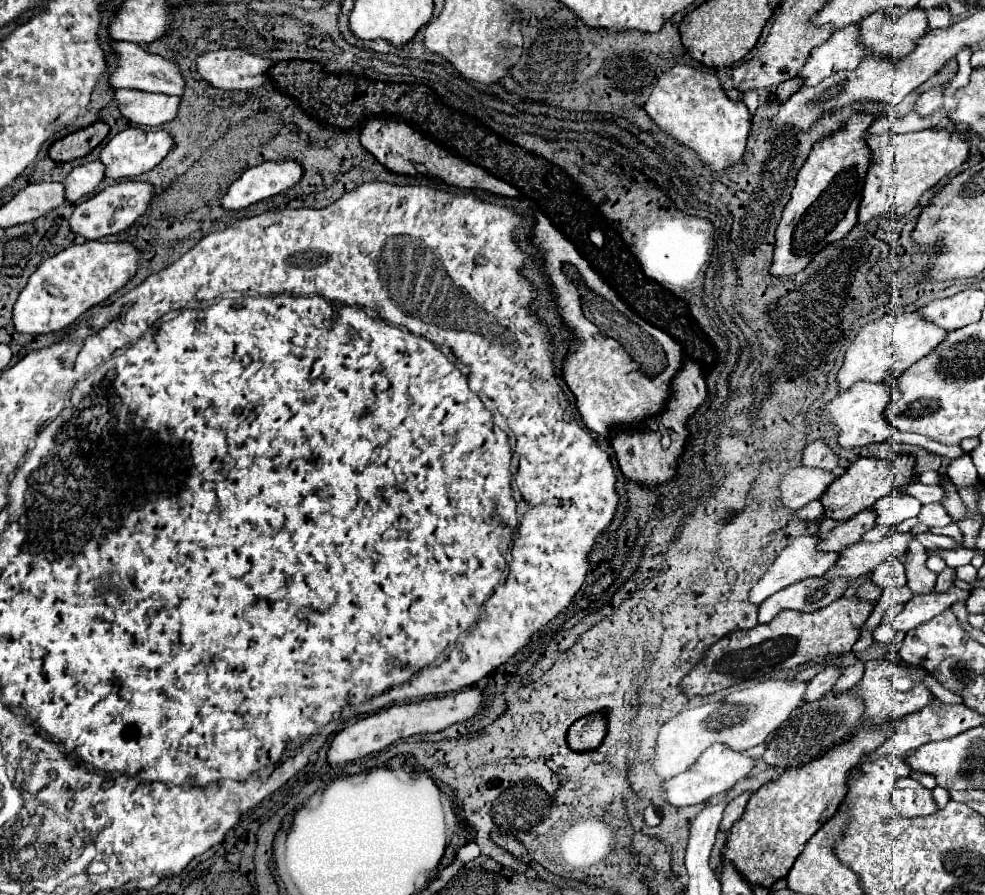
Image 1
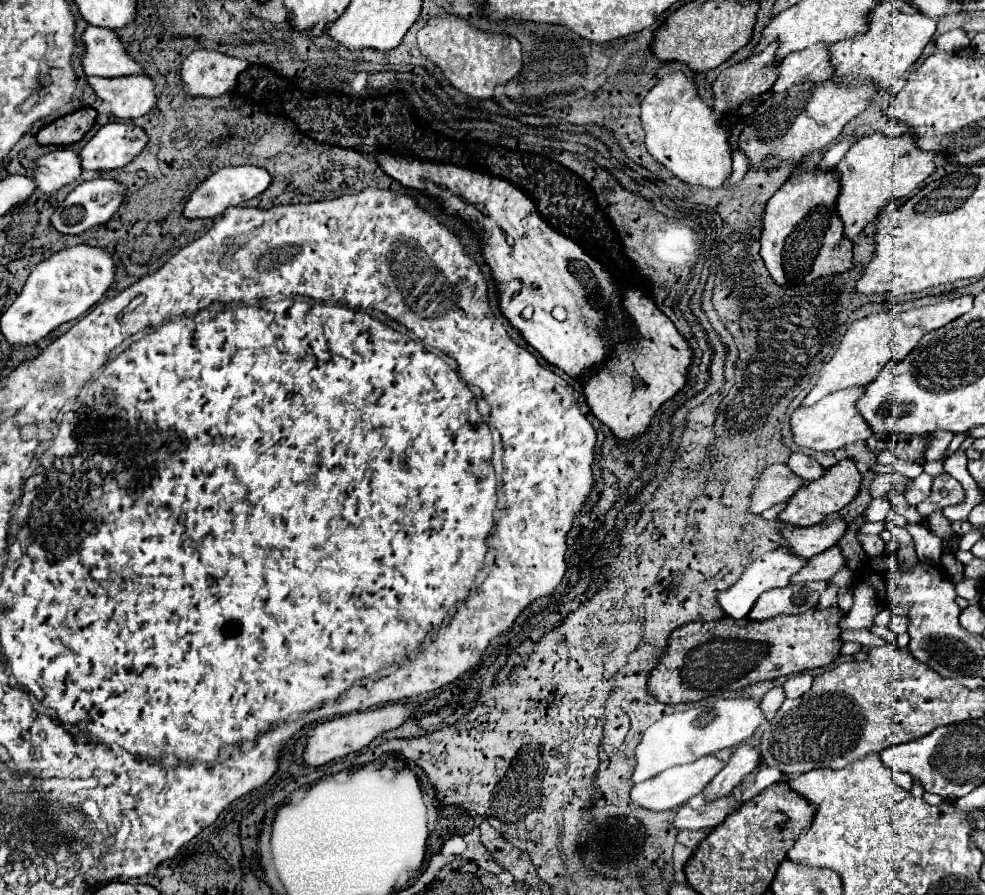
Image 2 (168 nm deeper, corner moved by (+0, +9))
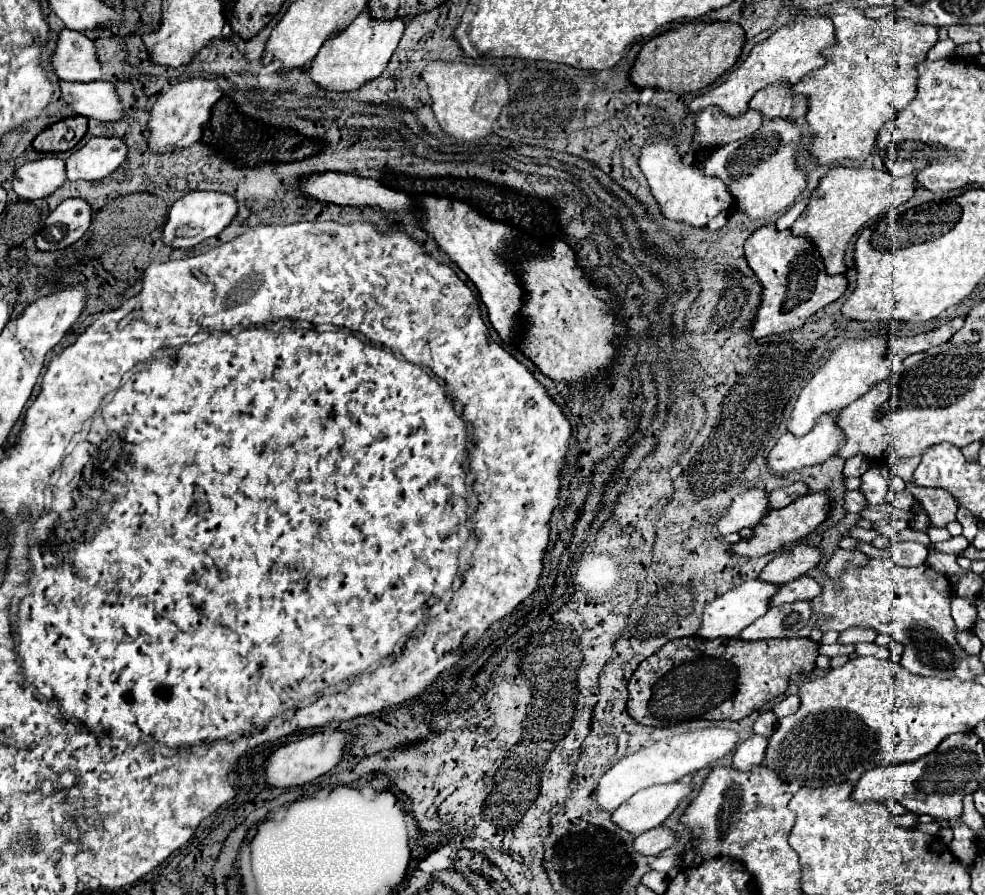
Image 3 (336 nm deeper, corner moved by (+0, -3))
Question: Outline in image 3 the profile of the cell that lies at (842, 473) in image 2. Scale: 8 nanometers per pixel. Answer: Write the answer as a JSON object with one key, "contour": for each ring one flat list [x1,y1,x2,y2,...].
{"contour":[[818,492,818,494,806,494,802,498,798,498,798,502,792,502,790,506,786,508,780,508,780,510,770,510,762,522,758,522,758,526,752,528,752,538,748,540,740,540,736,544,730,546,730,554,732,556,740,556,740,558,760,558,768,552,774,552,778,548,782,548,784,544,790,544,790,542,798,542,802,538,806,538,812,530,818,528,820,522,826,520,828,516,828,510,830,510,830,498,824,494,824,492]]}

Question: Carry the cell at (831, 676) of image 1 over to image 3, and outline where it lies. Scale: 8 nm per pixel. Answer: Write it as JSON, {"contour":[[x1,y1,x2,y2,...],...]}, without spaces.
{"contour":[[788,696,788,698,784,698,782,702,778,702,778,704,772,708,772,712,774,712,778,718,786,718,786,716,794,714,794,712,798,710,798,706,800,706,800,698]]}

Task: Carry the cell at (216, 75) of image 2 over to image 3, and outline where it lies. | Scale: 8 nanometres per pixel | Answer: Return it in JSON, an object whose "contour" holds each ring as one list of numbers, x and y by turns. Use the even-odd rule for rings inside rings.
{"contour":[[194,78,194,80,180,80,176,86,172,86,166,94,162,94,150,108,150,120,148,120,148,150,155,153,165,153,170,149,183,149,200,140,202,126,208,122,206,116,210,116,212,106,222,98,222,92,216,84,216,80,208,78],[178,94,178,96,176,96],[206,118,206,120,204,120],[163,148,168,148,161,152]]}

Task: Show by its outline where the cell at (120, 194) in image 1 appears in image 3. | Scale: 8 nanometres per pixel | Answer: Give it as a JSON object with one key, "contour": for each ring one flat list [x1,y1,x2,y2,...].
{"contour":[[70,198,58,204,58,208,46,218,44,228,34,236,38,250,52,252,64,250,80,240,90,226,92,208,80,198]]}

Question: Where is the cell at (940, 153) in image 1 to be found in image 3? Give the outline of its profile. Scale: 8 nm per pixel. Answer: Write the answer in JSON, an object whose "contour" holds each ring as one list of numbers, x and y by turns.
{"contour":[[832,168,820,178,820,184,812,192,808,206,792,224,790,232,794,236,808,238,814,248,820,252,820,258,826,266,828,274,842,274,844,266,844,250,850,238,870,220,882,214,888,208,904,204,916,190,916,180,908,178,892,178,886,170,874,168]]}

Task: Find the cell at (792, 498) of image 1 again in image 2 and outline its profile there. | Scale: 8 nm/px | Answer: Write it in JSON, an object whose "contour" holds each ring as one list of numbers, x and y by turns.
{"contour":[[786,464,768,466,768,478,760,478,760,482,756,484,748,510,754,514,760,514,760,512,776,506,778,502,786,502,802,486,804,486,804,482,800,482,796,478,796,474,792,474,792,470,788,470]]}

